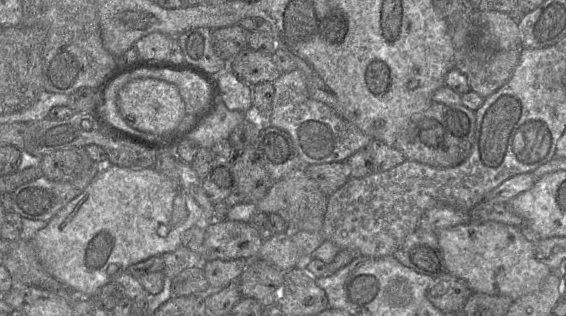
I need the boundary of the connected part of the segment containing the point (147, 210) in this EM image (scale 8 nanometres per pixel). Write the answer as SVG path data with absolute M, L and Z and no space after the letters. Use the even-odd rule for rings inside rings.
M107 163L88 186L69 201L32 239L42 267L56 280L84 297L91 297L116 275L152 256L171 253L183 245L183 236L191 227L204 223L204 210L181 186L155 168L129 168Z

